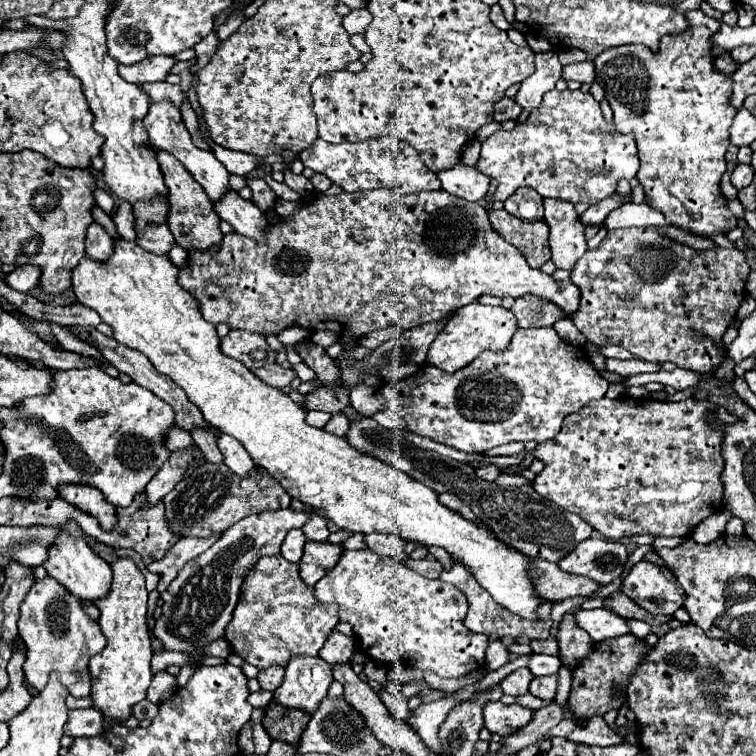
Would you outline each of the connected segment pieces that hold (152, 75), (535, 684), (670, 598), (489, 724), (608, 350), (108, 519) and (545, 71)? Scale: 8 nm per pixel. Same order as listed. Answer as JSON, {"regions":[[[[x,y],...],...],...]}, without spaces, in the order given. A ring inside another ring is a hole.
{"regions":[[[[156,55],[156,57],[146,57],[134,65],[118,65],[118,71],[120,77],[124,77],[124,81],[134,85],[144,85],[154,81],[164,81],[174,63],[176,61],[168,55]]],[[[548,675],[548,677],[534,677],[530,683],[530,693],[538,699],[544,701],[552,701],[556,697],[556,689],[558,689],[558,675]]],[[[646,559],[636,563],[624,577],[622,591],[652,615],[674,615],[686,599],[674,575]]],[[[494,701],[484,707],[486,729],[500,737],[508,737],[520,731],[532,721],[532,717],[534,717],[534,709],[522,705],[504,705],[500,701]]],[[[618,345],[598,347],[598,351],[600,351],[604,357],[616,357],[616,359],[632,359],[632,353],[630,353],[630,351],[626,351],[624,347],[618,347]]],[[[68,483],[68,485],[60,485],[58,493],[62,499],[66,499],[68,503],[76,505],[78,509],[90,513],[92,517],[96,517],[100,521],[102,527],[114,527],[116,523],[116,509],[104,499],[102,491],[92,487],[92,485],[84,485],[84,483]]],[[[554,51],[538,53],[536,55],[536,71],[520,83],[516,101],[528,111],[536,109],[540,105],[544,93],[554,89],[554,85],[560,77],[562,77],[562,65],[558,61],[558,55]]]]}

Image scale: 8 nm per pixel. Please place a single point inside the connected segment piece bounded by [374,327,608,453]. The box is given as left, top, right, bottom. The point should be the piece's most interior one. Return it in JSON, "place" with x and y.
{"place":[523,393]}

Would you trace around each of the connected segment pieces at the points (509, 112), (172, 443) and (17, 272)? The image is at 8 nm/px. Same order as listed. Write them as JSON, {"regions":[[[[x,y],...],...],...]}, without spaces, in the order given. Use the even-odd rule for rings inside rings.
{"regions":[[[[502,97],[498,103],[496,103],[496,111],[494,111],[494,119],[496,123],[502,123],[506,119],[518,119],[522,107],[514,101],[514,97]]],[[[172,425],[168,429],[168,435],[164,437],[164,445],[170,449],[170,451],[176,451],[176,449],[186,449],[190,445],[194,445],[192,437],[190,437],[190,431],[184,431],[176,425]]],[[[20,265],[6,277],[6,285],[24,293],[32,291],[38,285],[38,281],[40,281],[40,267],[34,265]]]]}

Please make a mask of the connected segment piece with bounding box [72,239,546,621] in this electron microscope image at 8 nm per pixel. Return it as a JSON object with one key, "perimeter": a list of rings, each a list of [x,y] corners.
{"perimeter":[[[120,239],[114,243],[114,253],[108,261],[100,263],[84,257],[72,273],[72,289],[76,299],[98,311],[104,323],[114,329],[114,339],[130,349],[140,351],[150,359],[150,363],[164,375],[168,375],[178,387],[186,391],[186,395],[200,407],[208,425],[218,429],[220,433],[228,433],[236,437],[244,449],[250,453],[252,461],[258,467],[264,467],[290,497],[300,499],[308,509],[324,515],[334,521],[340,529],[348,529],[354,533],[384,533],[398,535],[404,541],[420,543],[426,547],[442,547],[448,551],[452,561],[464,565],[470,575],[492,595],[496,603],[506,607],[508,611],[536,621],[536,609],[546,601],[538,595],[528,565],[530,561],[516,549],[502,543],[490,529],[480,527],[460,513],[450,511],[438,501],[438,495],[428,485],[408,477],[404,471],[378,461],[370,455],[364,455],[350,447],[346,437],[332,435],[324,429],[310,427],[306,423],[306,409],[290,399],[288,393],[274,389],[262,383],[244,363],[226,357],[220,351],[220,337],[216,333],[216,325],[208,323],[198,311],[198,301],[180,287],[178,283],[178,267],[170,261],[168,255],[154,255],[144,251],[140,245]]]}

